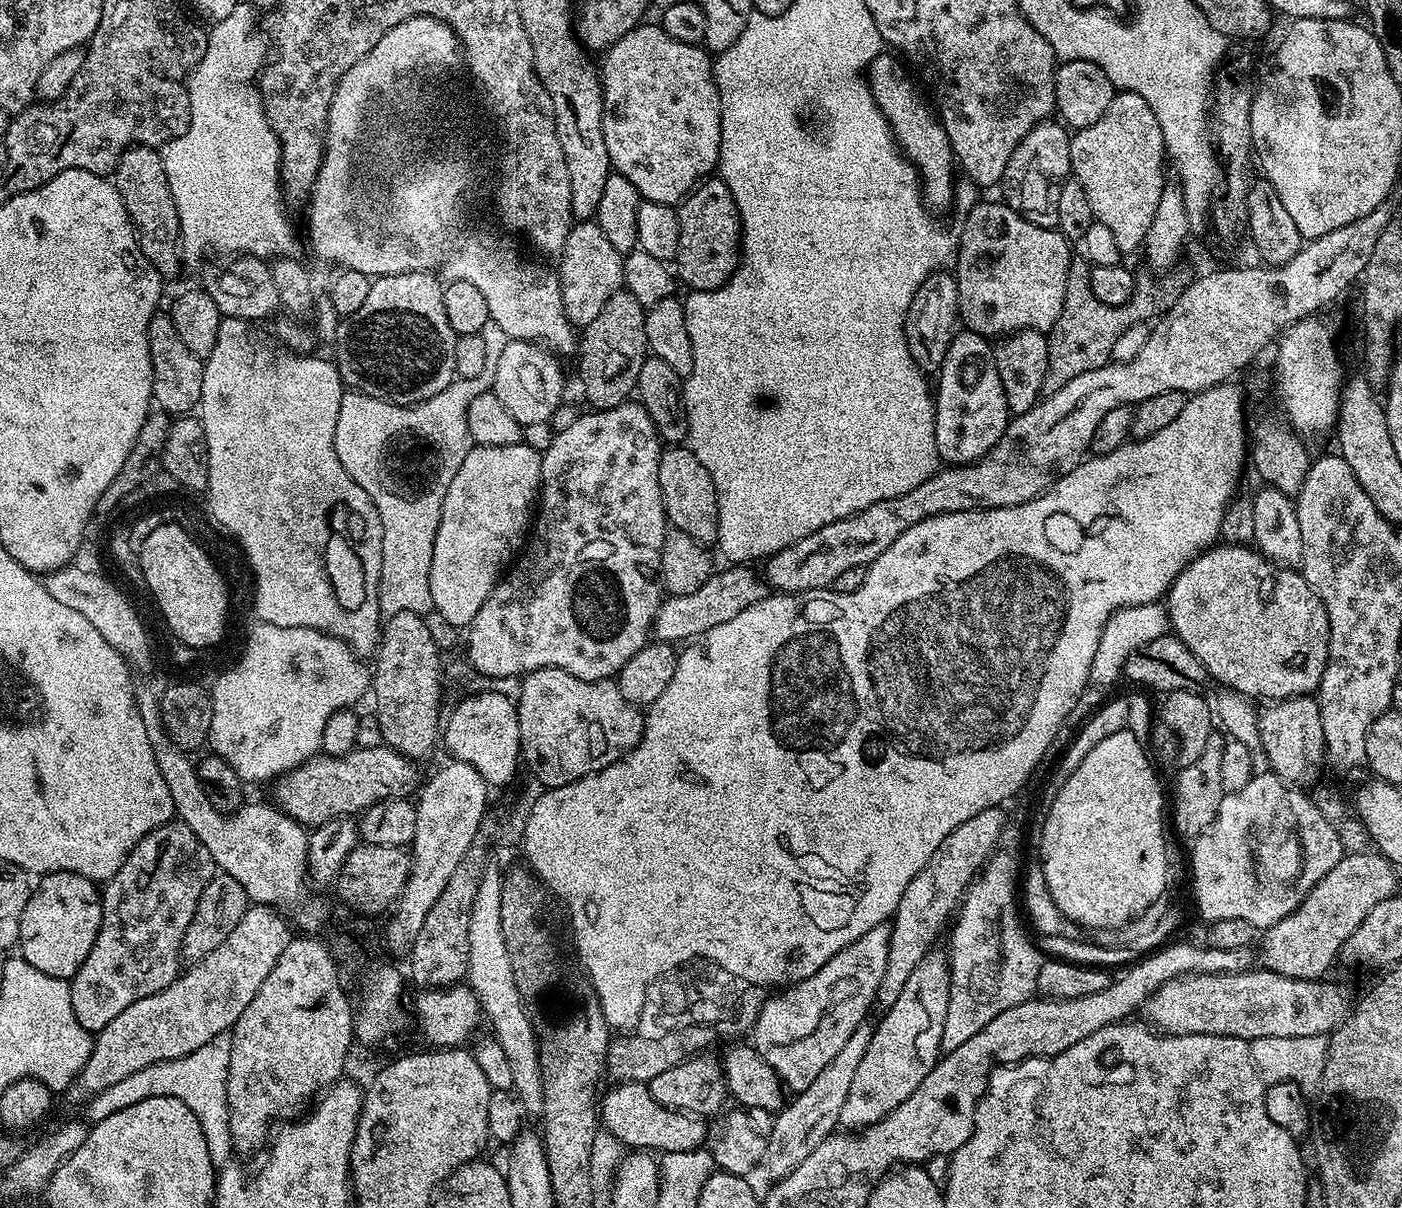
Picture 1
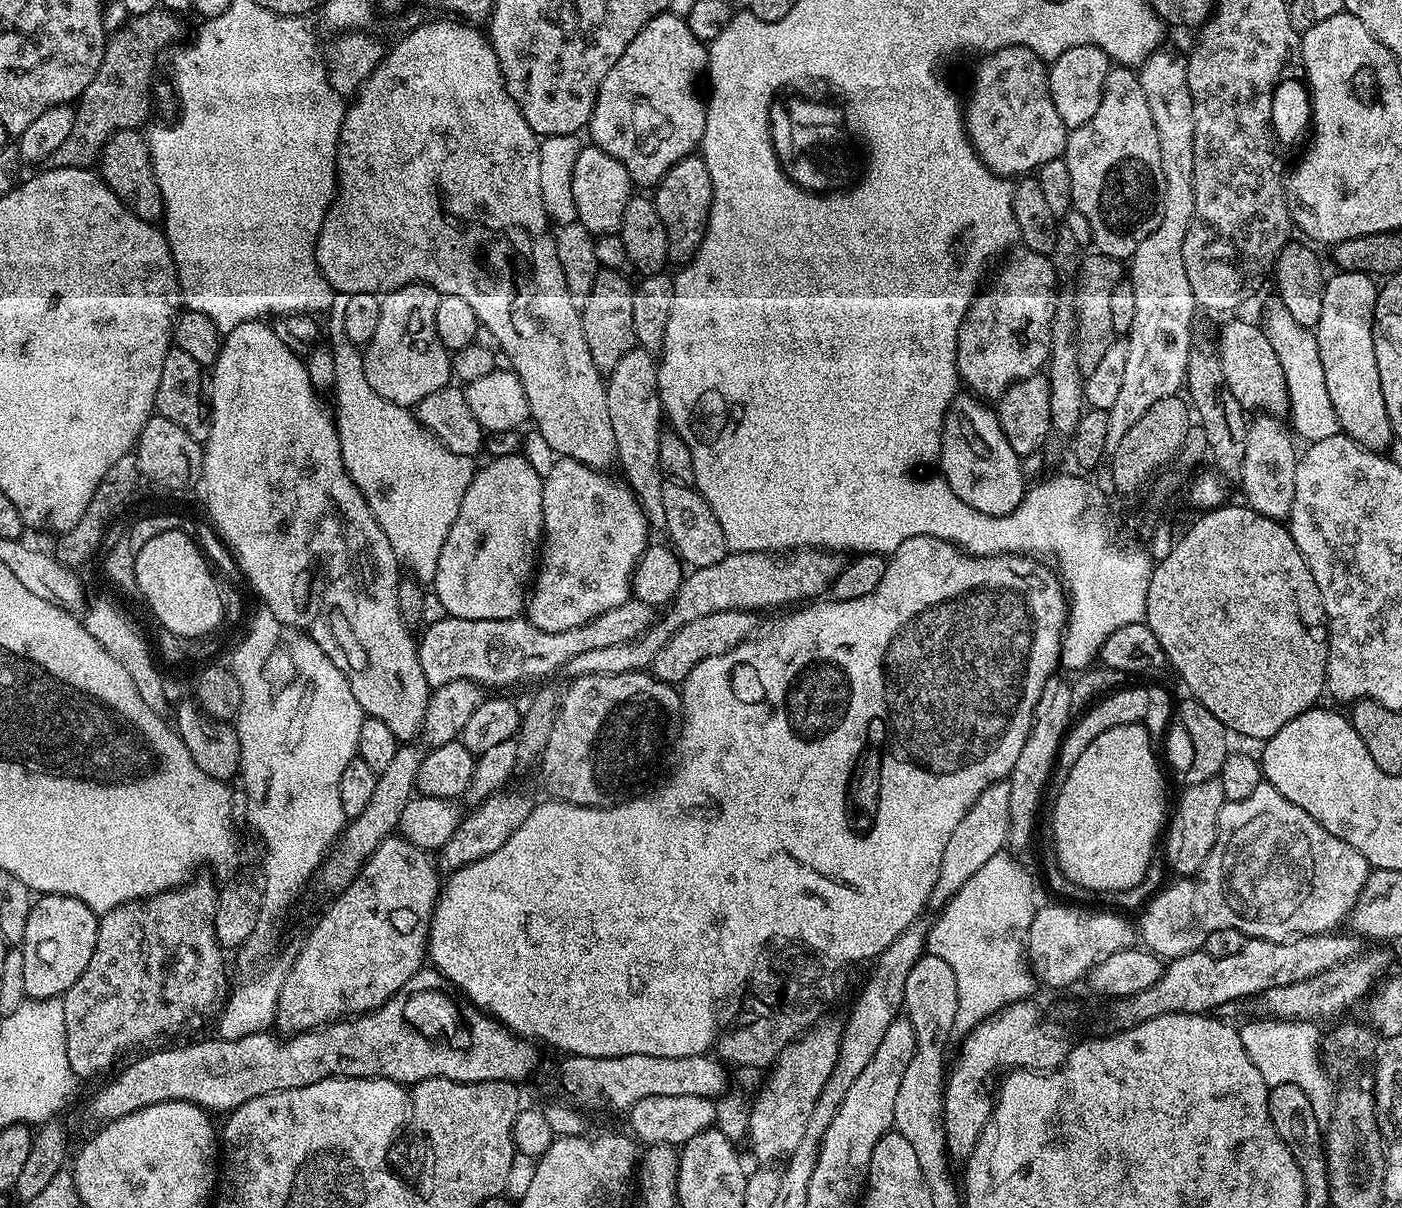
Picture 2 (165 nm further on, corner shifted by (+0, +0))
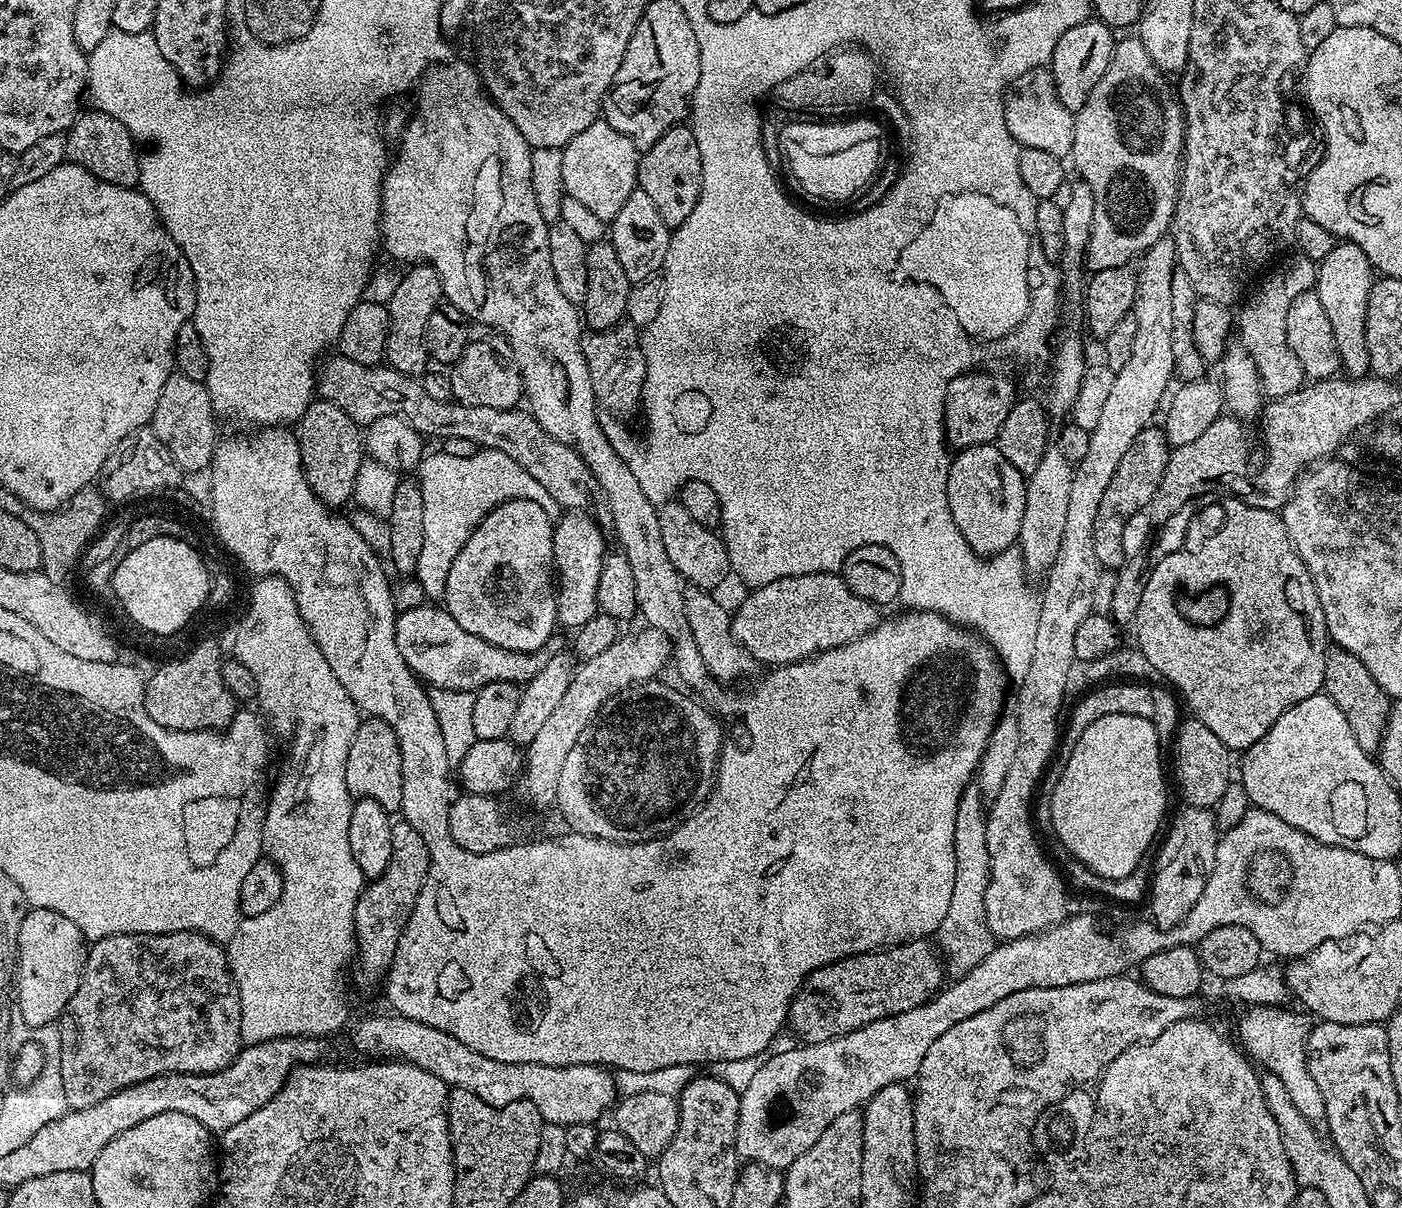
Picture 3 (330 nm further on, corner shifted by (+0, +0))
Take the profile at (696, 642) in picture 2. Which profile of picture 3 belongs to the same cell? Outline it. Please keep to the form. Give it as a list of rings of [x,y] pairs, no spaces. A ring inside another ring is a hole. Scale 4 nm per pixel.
[[[815,572],[782,578],[778,582],[751,589],[747,594],[749,596],[741,602],[740,609],[731,613],[732,637],[736,643],[744,645],[745,650],[757,662],[761,665],[768,664],[764,666],[797,664],[799,660],[808,660],[820,652],[849,644],[872,631],[882,619],[881,613],[876,613],[879,612],[877,605],[858,598],[858,594],[854,594],[854,590],[846,586],[843,575],[834,572]]]

